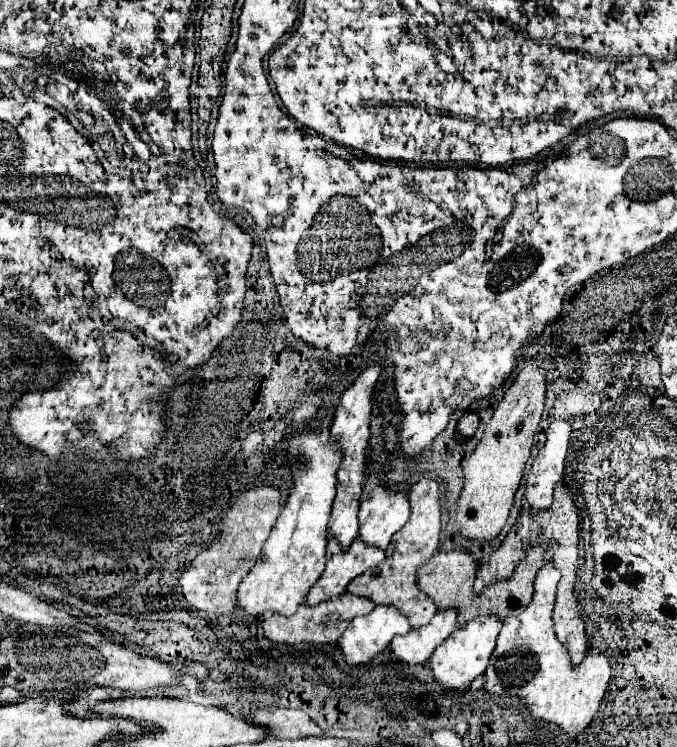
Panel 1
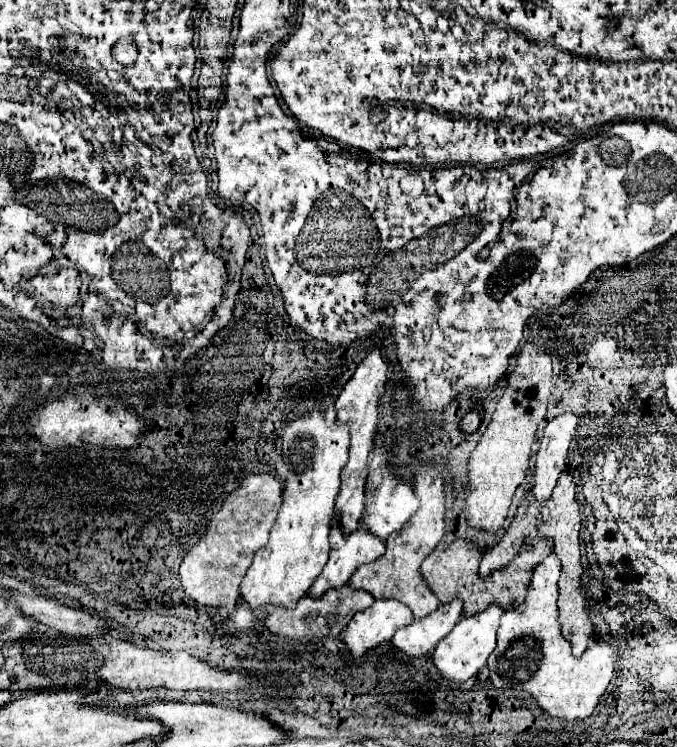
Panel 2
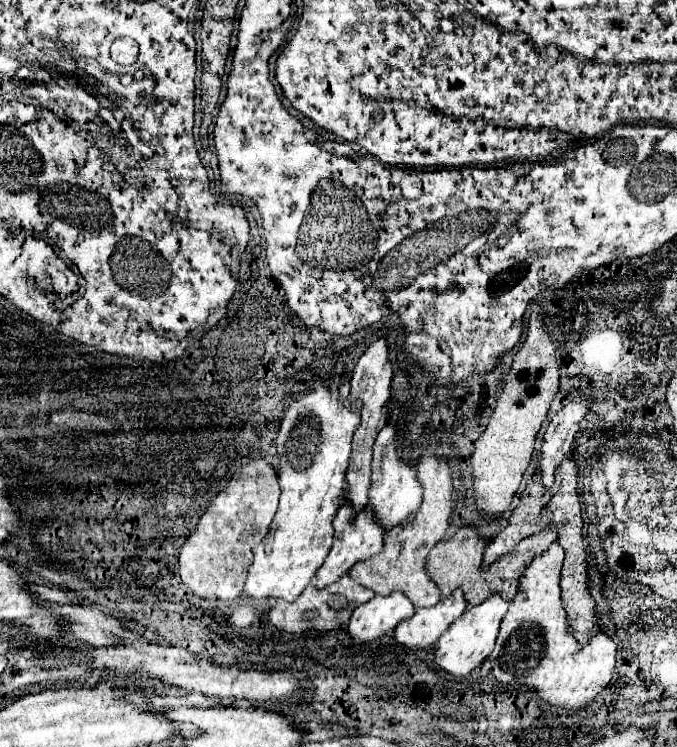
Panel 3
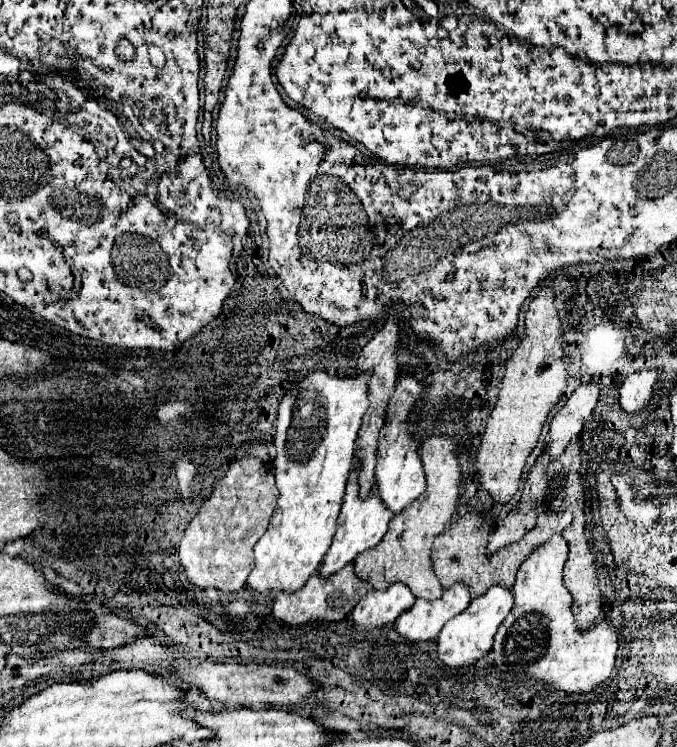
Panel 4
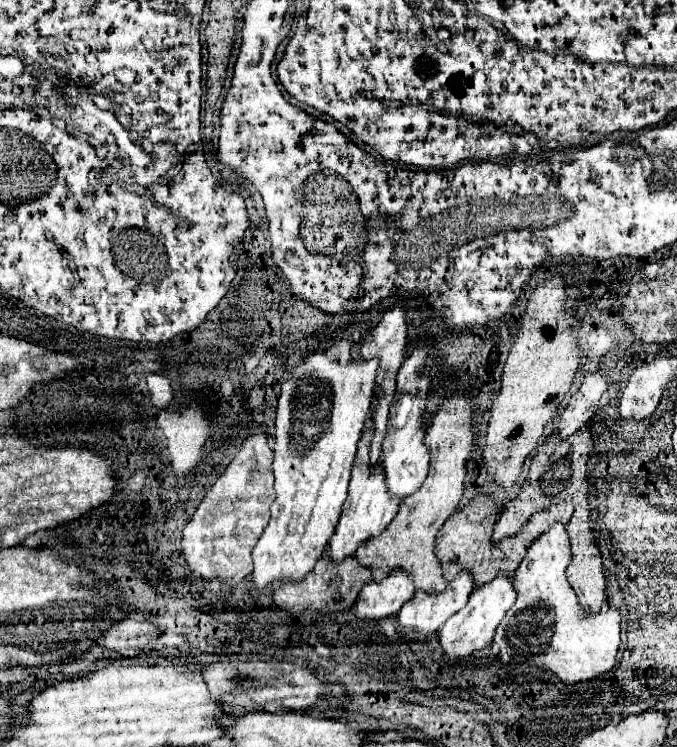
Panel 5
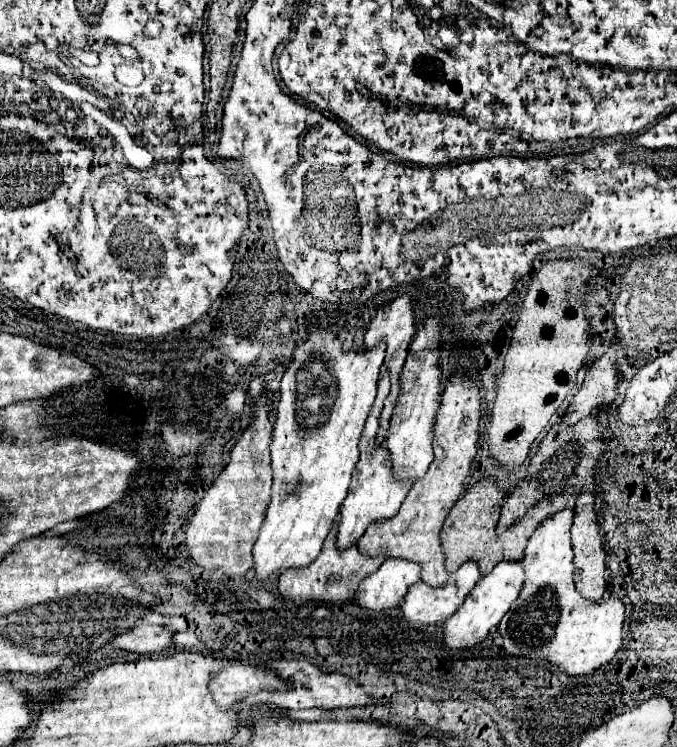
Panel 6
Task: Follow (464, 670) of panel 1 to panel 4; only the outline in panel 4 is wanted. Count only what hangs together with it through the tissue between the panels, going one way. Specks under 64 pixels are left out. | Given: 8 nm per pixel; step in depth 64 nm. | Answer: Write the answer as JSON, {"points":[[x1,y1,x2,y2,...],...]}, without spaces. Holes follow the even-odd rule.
{"points":[[494,584,482,596,472,598,470,606,464,612,460,612,458,616,454,616,452,620,448,620,448,624,444,624,444,628,440,630,440,634,436,638,440,660,450,668,462,668,462,666,474,664,480,656,484,656,492,648,494,634,496,634,500,622,512,610,512,606,514,606,512,590,504,588,502,584]]}

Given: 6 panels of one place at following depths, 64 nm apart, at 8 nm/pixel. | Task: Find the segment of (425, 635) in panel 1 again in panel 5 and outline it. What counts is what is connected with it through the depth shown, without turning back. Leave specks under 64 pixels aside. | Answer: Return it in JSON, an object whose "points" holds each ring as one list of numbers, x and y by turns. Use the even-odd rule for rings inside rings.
{"points":[[464,570,448,582,444,592,428,594,416,590,412,600,408,600,408,604,404,604,404,608,398,612,398,620,404,628,416,628,422,634,436,632,452,614,466,606,472,590,472,574]]}

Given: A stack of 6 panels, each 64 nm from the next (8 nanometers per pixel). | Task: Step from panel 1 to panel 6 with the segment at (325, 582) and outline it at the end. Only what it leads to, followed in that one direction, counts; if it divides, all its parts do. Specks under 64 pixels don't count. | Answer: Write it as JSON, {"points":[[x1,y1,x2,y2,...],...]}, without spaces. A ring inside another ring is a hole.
{"points":[[384,370,378,380,378,396,374,400,374,406,370,410,366,428,364,428,364,434,360,440,360,460,352,472,352,484,350,484,348,496,340,508,338,548,352,546,366,532,366,528,370,524,384,520,384,518,392,518,398,512,402,500,406,498,406,494,410,490,410,484,396,484,396,480,392,480,392,460,388,460,388,452,384,452,384,442,376,444,376,434,380,428,380,412,382,412,382,404,384,404,388,392,390,392,390,376,388,376,388,370]]}

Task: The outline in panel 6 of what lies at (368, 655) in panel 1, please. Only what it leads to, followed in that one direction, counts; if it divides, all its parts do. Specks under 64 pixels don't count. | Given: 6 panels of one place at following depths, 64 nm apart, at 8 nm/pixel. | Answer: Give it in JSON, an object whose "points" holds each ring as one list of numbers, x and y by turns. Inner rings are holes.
{"points":[[388,558,374,574,368,574,356,592,356,604,368,610,398,606,408,586,420,580,420,564,404,558]]}

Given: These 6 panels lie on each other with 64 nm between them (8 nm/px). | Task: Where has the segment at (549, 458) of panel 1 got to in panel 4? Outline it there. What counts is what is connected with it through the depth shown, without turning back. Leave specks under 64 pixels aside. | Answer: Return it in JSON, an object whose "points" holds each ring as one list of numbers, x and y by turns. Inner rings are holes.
{"points":[[598,384,580,386,564,404,564,408,552,418,548,432,548,452,552,458,560,456,566,444,582,432,584,422,592,416,592,410,598,402,600,388]]}

